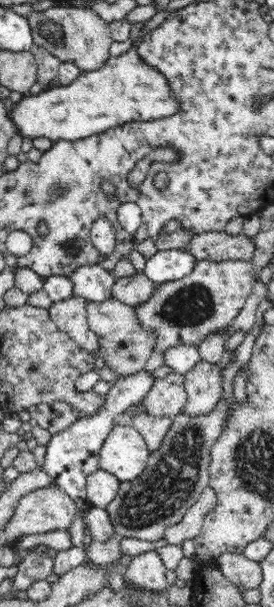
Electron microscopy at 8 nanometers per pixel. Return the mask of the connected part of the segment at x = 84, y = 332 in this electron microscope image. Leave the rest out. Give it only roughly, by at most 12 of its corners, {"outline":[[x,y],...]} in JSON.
{"outline":[[68,298],[50,306],[50,316],[78,348],[100,354],[88,324],[88,302]]}

